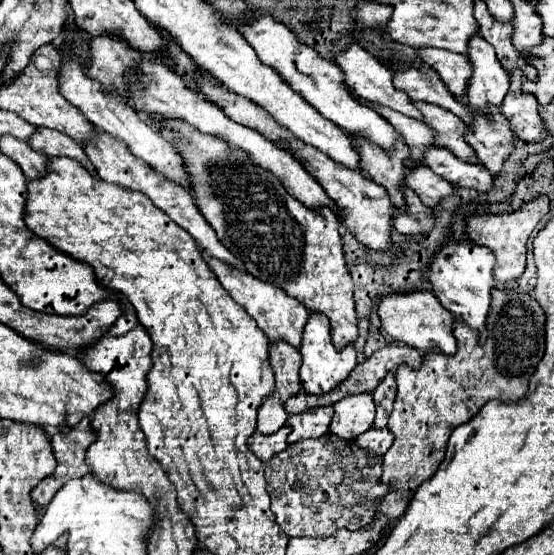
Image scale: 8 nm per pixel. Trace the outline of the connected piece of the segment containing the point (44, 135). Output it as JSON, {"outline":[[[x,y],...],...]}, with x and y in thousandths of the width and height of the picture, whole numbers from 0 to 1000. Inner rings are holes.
{"outline":[[[67,229],[67,236],[60,240],[60,247],[52,250],[52,261],[63,272],[78,272],[85,283],[128,283],[135,290],[143,290],[161,312],[168,312],[168,319],[175,319],[171,301],[161,294],[150,265],[143,258],[135,258],[125,243],[117,240],[103,240],[96,232],[81,232],[81,229]]]}

